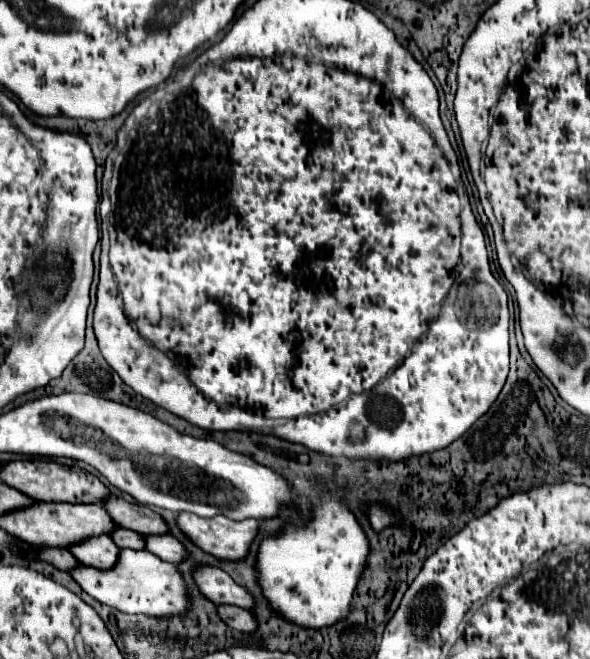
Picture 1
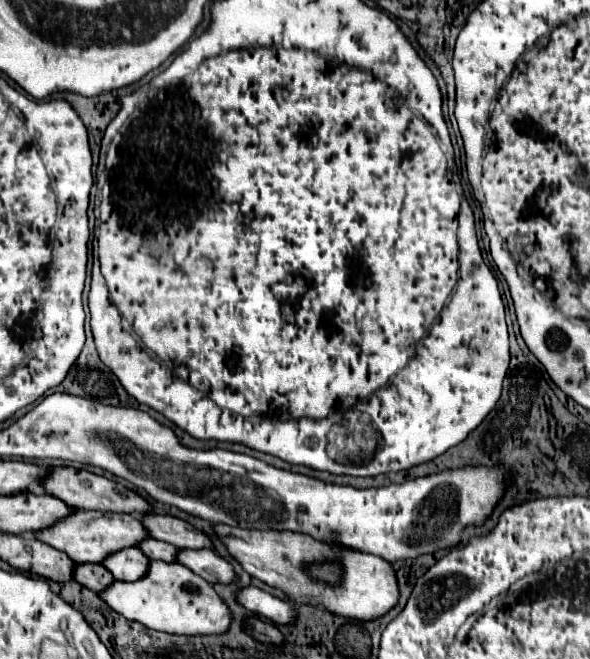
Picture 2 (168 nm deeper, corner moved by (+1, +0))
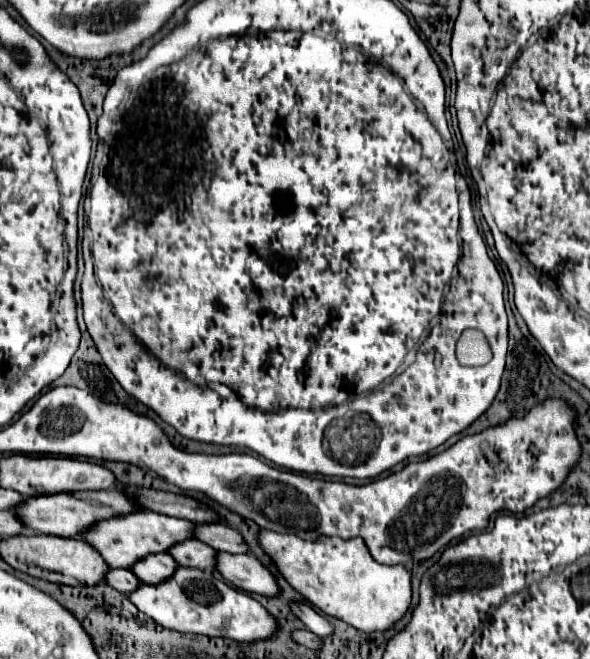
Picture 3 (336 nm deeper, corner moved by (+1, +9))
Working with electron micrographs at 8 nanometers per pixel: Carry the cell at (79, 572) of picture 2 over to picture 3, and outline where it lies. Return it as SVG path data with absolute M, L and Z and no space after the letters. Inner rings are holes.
M111 569L105 583L115 587L121 593L133 593L135 589L139 589L143 585L143 581L139 577L135 577L131 571L121 571L121 569Z

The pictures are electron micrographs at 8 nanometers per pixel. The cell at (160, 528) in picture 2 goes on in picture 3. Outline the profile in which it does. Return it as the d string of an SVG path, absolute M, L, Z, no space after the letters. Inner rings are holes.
M203 523L197 527L197 539L203 543L209 543L217 551L225 553L249 553L249 547L245 545L245 539L241 533L229 525L223 523Z

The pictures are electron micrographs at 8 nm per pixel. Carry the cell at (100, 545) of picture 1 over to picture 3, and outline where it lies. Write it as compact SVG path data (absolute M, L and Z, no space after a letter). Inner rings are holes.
M161 553L161 555L149 555L149 559L143 559L131 571L145 583L155 585L155 583L163 583L171 579L177 567L179 567L177 561L169 553Z

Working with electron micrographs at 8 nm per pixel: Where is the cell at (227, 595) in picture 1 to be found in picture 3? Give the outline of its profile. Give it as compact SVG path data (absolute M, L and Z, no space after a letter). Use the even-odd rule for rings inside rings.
M293 603L293 611L305 623L305 627L309 631L313 631L315 635L319 635L319 637L331 637L333 635L333 625L325 617L321 617L319 613L315 613L309 605Z

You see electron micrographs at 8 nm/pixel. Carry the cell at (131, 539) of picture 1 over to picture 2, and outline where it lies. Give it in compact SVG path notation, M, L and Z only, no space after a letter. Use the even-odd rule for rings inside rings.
M143 540L137 548L141 548L141 552L149 558L149 560L165 560L165 562L175 562L175 552L177 548L159 540Z

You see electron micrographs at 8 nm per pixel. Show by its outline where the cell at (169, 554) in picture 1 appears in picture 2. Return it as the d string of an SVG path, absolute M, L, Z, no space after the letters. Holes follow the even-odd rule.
M181 548L177 550L177 562L193 570L197 576L203 576L203 580L207 580L209 584L215 584L215 582L229 584L235 578L231 564L225 562L209 548L201 548L201 550Z

